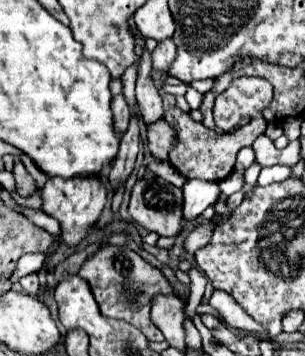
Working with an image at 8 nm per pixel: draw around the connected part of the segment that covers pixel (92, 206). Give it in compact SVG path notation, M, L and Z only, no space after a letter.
M52 177L42 187L42 199L44 199L42 211L60 223L62 229L60 239L68 247L76 247L82 239L86 239L88 229L94 227L96 221L100 219L100 213L106 205L106 189L100 183L100 179L92 179L92 177L78 177L66 181L60 177Z

